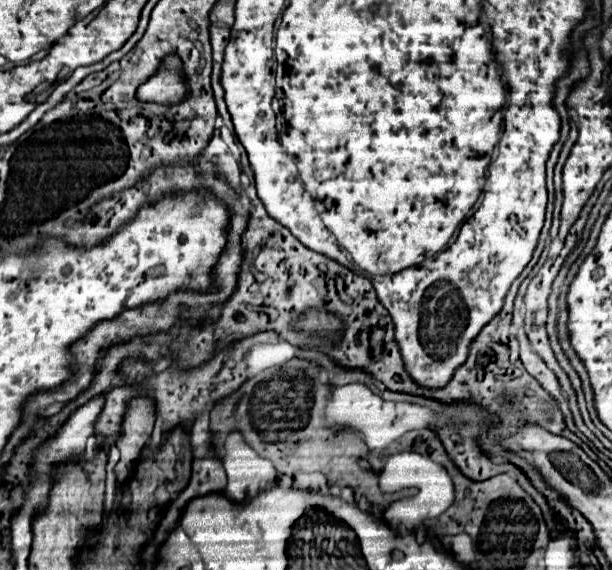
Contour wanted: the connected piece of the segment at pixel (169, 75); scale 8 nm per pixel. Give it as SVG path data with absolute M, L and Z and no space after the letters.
M169 56L159 72L139 86L137 98L143 102L177 104L187 94L187 82L183 80L183 64L177 56Z

